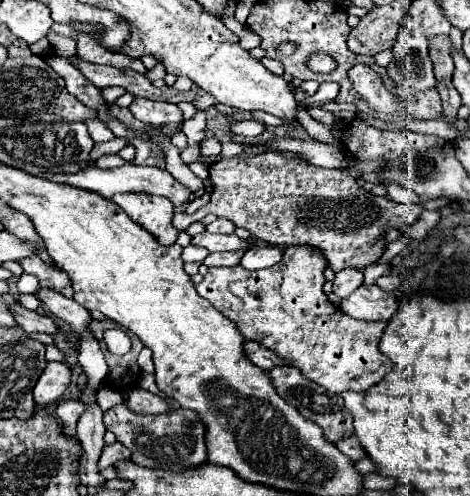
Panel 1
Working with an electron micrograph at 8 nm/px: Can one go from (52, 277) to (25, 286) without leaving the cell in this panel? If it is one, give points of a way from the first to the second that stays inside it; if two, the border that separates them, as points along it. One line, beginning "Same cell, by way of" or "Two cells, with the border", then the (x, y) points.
Two cells, with the border (25, 273), (38, 277), (40, 289)

